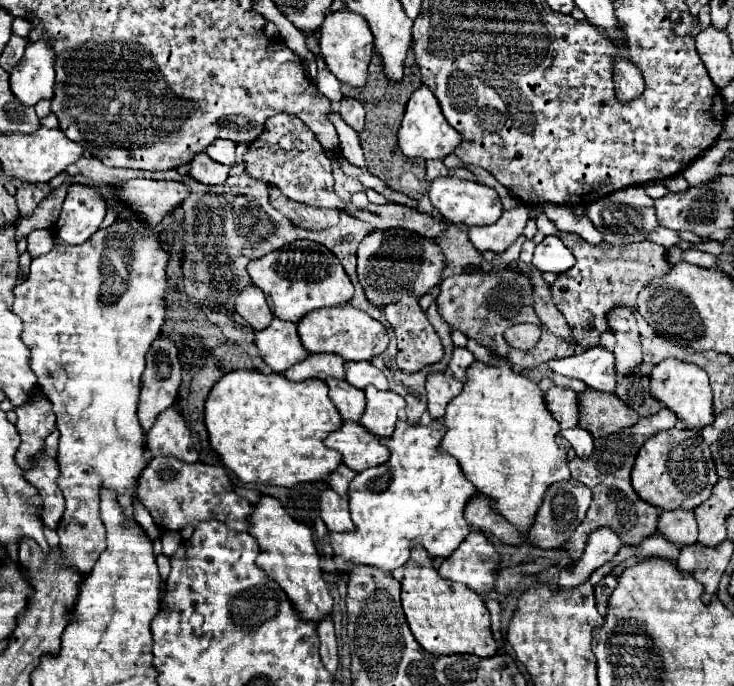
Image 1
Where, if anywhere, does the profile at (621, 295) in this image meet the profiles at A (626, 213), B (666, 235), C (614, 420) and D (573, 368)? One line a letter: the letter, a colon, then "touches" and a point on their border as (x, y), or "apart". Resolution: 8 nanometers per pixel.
A: touches (624, 243)
B: touches (652, 241)
C: apart
D: touches (590, 347)

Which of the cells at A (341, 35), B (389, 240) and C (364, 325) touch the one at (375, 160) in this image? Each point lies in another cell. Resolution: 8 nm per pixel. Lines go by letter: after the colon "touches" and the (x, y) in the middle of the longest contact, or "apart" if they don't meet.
A: touches (366, 75)
B: apart
C: apart

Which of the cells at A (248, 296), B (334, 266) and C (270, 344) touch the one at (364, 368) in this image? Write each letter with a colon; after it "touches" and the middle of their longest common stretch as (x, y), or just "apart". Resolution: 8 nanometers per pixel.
A: apart
B: apart
C: apart

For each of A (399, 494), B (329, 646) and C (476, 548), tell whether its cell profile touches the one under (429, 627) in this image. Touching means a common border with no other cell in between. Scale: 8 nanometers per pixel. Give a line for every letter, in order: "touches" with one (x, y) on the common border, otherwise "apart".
A: touches (414, 547)
B: apart
C: touches (460, 583)

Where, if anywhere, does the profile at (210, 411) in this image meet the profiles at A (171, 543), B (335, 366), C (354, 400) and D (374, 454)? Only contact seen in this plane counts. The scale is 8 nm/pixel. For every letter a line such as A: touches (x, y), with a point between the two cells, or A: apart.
A: apart
B: touches (302, 379)
C: touches (332, 401)
D: touches (330, 447)

